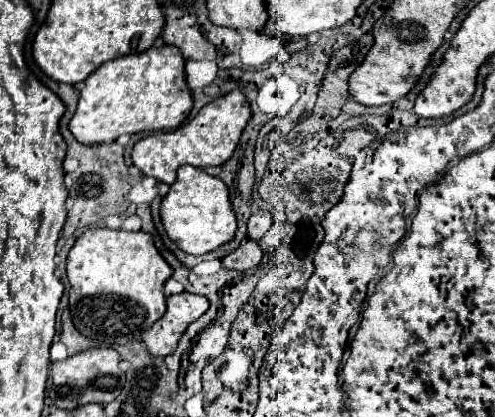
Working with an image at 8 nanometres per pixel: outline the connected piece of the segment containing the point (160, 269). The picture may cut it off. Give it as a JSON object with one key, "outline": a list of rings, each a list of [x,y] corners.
{"outline":[[[89,228],[85,230],[67,256],[67,278],[71,284],[71,316],[73,324],[81,334],[91,340],[99,340],[107,346],[127,344],[137,340],[139,334],[149,330],[165,314],[163,286],[171,278],[173,268],[165,262],[153,244],[153,236],[139,230],[111,230],[111,228]]]}

